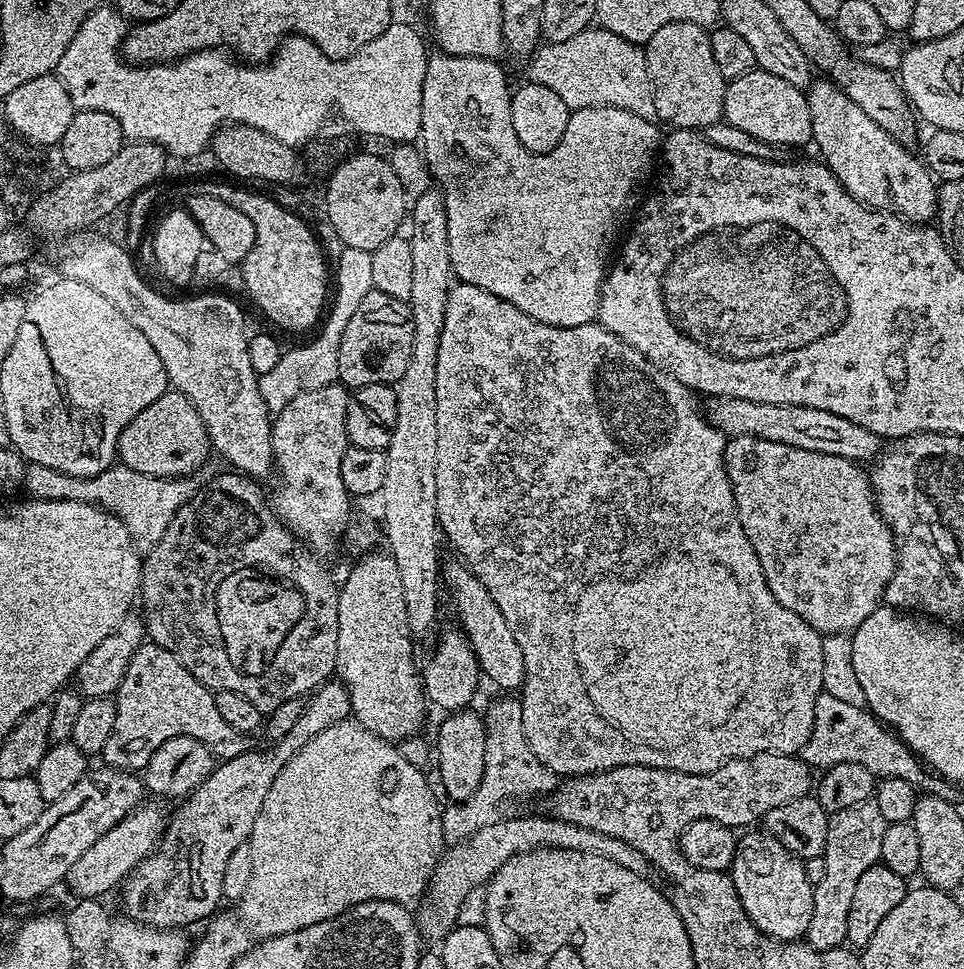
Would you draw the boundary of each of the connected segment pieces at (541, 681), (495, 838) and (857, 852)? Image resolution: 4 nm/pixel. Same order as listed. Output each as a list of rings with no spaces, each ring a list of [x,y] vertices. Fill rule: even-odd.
[[[463,282],[453,283],[448,289],[448,301],[446,302],[446,318],[442,322],[442,334],[438,342],[438,366],[436,367],[436,381],[434,382],[434,398],[436,399],[436,409],[438,410],[438,466],[436,467],[436,485],[438,486],[438,514],[436,515],[436,523],[439,531],[448,535],[450,543],[456,547],[455,555],[463,560],[465,564],[471,568],[477,578],[482,582],[482,586],[486,586],[486,590],[490,594],[490,598],[494,598],[494,602],[498,602],[498,610],[502,610],[502,618],[506,618],[506,626],[510,626],[510,630],[514,634],[514,638],[518,641],[518,647],[522,650],[522,662],[524,663],[524,687],[519,689],[518,699],[520,702],[520,717],[522,718],[522,730],[526,734],[526,742],[530,742],[530,750],[534,750],[534,754],[538,758],[538,762],[552,771],[560,778],[575,778],[578,776],[592,776],[596,772],[605,772],[611,768],[618,766],[626,766],[627,764],[645,764],[651,768],[670,768],[673,772],[689,772],[690,774],[706,774],[713,772],[726,763],[728,760],[739,760],[741,758],[750,758],[754,754],[762,754],[769,752],[770,754],[782,754],[783,756],[796,756],[800,749],[806,746],[807,739],[810,738],[811,730],[814,727],[814,708],[815,700],[822,691],[822,646],[824,636],[819,632],[815,632],[810,625],[802,622],[802,618],[798,618],[798,614],[794,614],[794,610],[786,610],[786,606],[782,606],[782,602],[778,602],[778,598],[774,598],[774,594],[770,590],[770,586],[766,582],[766,574],[762,574],[762,566],[758,562],[758,554],[754,554],[754,546],[750,546],[750,542],[746,538],[746,534],[742,530],[742,522],[738,518],[738,510],[734,502],[734,494],[732,487],[728,481],[728,471],[724,465],[724,445],[726,443],[725,433],[721,432],[707,415],[702,414],[702,408],[696,405],[697,397],[692,389],[687,388],[682,382],[678,382],[678,378],[674,378],[664,368],[658,367],[654,362],[650,362],[650,358],[646,358],[642,354],[638,354],[638,350],[634,350],[634,346],[630,346],[626,342],[622,342],[622,338],[618,338],[610,330],[606,330],[604,325],[599,322],[591,324],[583,324],[582,326],[574,326],[573,328],[555,328],[549,324],[538,322],[534,318],[530,318],[526,314],[522,314],[522,310],[518,310],[510,302],[506,302],[502,298],[498,298],[494,294],[490,294],[486,290],[482,290],[473,284],[465,284]],[[673,544],[673,549],[679,550],[684,554],[691,554],[693,557],[701,557],[705,555],[705,546],[712,546],[713,561],[719,562],[725,568],[731,568],[733,572],[738,574],[738,579],[741,584],[748,590],[748,597],[752,600],[752,609],[756,615],[756,643],[758,645],[758,678],[752,681],[752,688],[748,691],[748,695],[744,697],[740,707],[732,713],[726,723],[726,729],[723,729],[722,736],[716,740],[710,738],[706,741],[702,740],[698,744],[688,744],[689,742],[677,743],[671,750],[666,752],[663,747],[650,748],[647,743],[633,743],[628,737],[622,735],[615,726],[608,724],[606,718],[602,718],[602,714],[598,714],[598,710],[594,710],[594,702],[590,702],[590,694],[584,685],[582,674],[578,670],[578,662],[574,656],[574,610],[578,598],[584,593],[584,587],[592,583],[593,580],[599,580],[607,577],[615,568],[632,568],[636,564],[636,556],[652,556],[655,557],[656,551],[659,548],[668,548]]]
[[[551,814],[522,816],[518,820],[504,819],[497,819],[495,822],[487,824],[485,828],[471,833],[463,842],[457,843],[460,844],[457,848],[450,849],[451,847],[449,847],[440,856],[426,889],[426,899],[423,901],[424,909],[421,910],[420,916],[418,912],[418,924],[425,937],[436,935],[439,937],[455,928],[458,910],[462,906],[462,898],[466,898],[466,894],[470,890],[491,880],[492,875],[503,864],[520,852],[533,852],[539,848],[582,850],[590,854],[598,854],[602,858],[610,858],[610,862],[618,862],[618,866],[626,866],[626,870],[639,876],[647,877],[649,875],[648,859],[641,852],[634,850],[634,846],[630,846],[618,838],[598,834],[598,830],[586,830],[584,826],[574,826],[572,822],[557,820]]]
[[[875,799],[829,815],[823,855],[826,860],[826,878],[813,887],[814,910],[810,914],[810,926],[806,933],[806,942],[816,951],[839,948],[847,941],[846,922],[850,918],[854,889],[858,887],[858,878],[862,878],[870,866],[880,863],[882,834],[886,834],[887,829],[888,823],[882,818],[882,810],[878,810]]]

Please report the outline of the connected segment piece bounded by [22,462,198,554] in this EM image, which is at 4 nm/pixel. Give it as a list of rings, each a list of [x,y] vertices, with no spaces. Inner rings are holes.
[[[119,462],[102,470],[102,474],[90,478],[62,474],[62,470],[50,470],[50,466],[28,464],[24,470],[22,488],[33,500],[86,502],[115,512],[130,530],[136,547],[146,554],[154,546],[158,546],[162,534],[166,534],[166,526],[170,526],[171,520],[174,519],[174,514],[178,514],[180,507],[198,491],[198,484],[194,481],[192,478],[138,474],[138,470],[130,470]]]

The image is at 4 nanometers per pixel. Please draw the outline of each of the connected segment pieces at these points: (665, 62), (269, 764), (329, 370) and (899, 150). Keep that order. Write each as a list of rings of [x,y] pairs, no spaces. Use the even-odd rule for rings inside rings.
[[[679,20],[662,26],[662,30],[649,38],[643,45],[646,58],[646,74],[650,74],[650,86],[654,94],[654,110],[656,120],[672,124],[673,129],[690,128],[703,130],[711,124],[721,123],[724,114],[724,86],[725,79],[722,70],[714,63],[714,50],[710,50],[710,32],[707,27]]]
[[[325,682],[307,697],[302,718],[298,718],[297,724],[292,727],[290,734],[286,734],[286,738],[275,741],[268,746],[272,748],[265,752],[249,750],[241,756],[217,763],[211,776],[202,781],[183,801],[184,806],[173,820],[171,817],[156,851],[146,857],[124,881],[122,893],[124,892],[124,908],[128,911],[125,913],[141,924],[149,924],[151,928],[161,930],[184,930],[187,929],[187,924],[207,921],[221,907],[219,904],[222,904],[222,873],[226,871],[226,862],[230,859],[230,854],[238,850],[238,846],[248,843],[254,830],[254,822],[258,822],[262,802],[266,802],[266,794],[270,794],[270,786],[274,786],[274,778],[278,778],[286,762],[290,762],[290,758],[294,758],[294,754],[298,754],[298,750],[302,750],[302,746],[310,742],[310,738],[351,716],[350,694],[344,689],[344,685]]]
[[[341,247],[339,251],[340,257],[336,260],[336,272],[334,268],[334,299],[331,301],[330,311],[327,313],[328,321],[326,321],[327,316],[323,321],[324,329],[322,329],[322,324],[319,331],[315,333],[315,335],[317,334],[316,340],[310,341],[309,344],[304,344],[301,348],[292,348],[289,352],[287,349],[281,355],[278,366],[274,366],[274,370],[269,370],[267,374],[258,377],[260,392],[268,404],[269,413],[281,412],[293,398],[303,392],[318,390],[327,384],[337,383],[338,346],[342,334],[346,330],[346,322],[350,322],[354,310],[358,310],[358,302],[362,302],[362,298],[366,298],[366,294],[374,291],[370,278],[371,252],[346,247]]]
[[[827,78],[813,79],[812,83],[806,89],[808,97],[808,105],[810,106],[810,122],[812,123],[812,139],[814,141],[814,148],[820,151],[819,159],[828,165],[828,169],[836,175],[838,182],[851,196],[855,198],[859,204],[866,208],[873,209],[878,212],[890,212],[898,214],[900,219],[917,226],[927,225],[929,222],[935,221],[938,216],[938,184],[931,172],[924,165],[923,159],[919,155],[916,156],[908,148],[903,148],[899,143],[901,142],[897,137],[892,136],[886,130],[882,130],[882,126],[878,126],[878,122],[874,122],[870,118],[870,114],[866,114],[866,110],[862,110],[862,106],[858,106],[858,102],[854,102],[854,98],[850,98],[837,84],[832,83]]]

